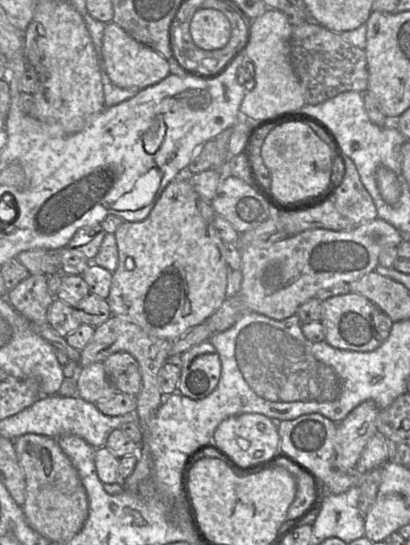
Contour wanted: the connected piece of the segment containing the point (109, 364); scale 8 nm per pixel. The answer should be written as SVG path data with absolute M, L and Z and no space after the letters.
M117 352L103 362L105 372L118 392L137 396L142 377L137 360L127 352Z

